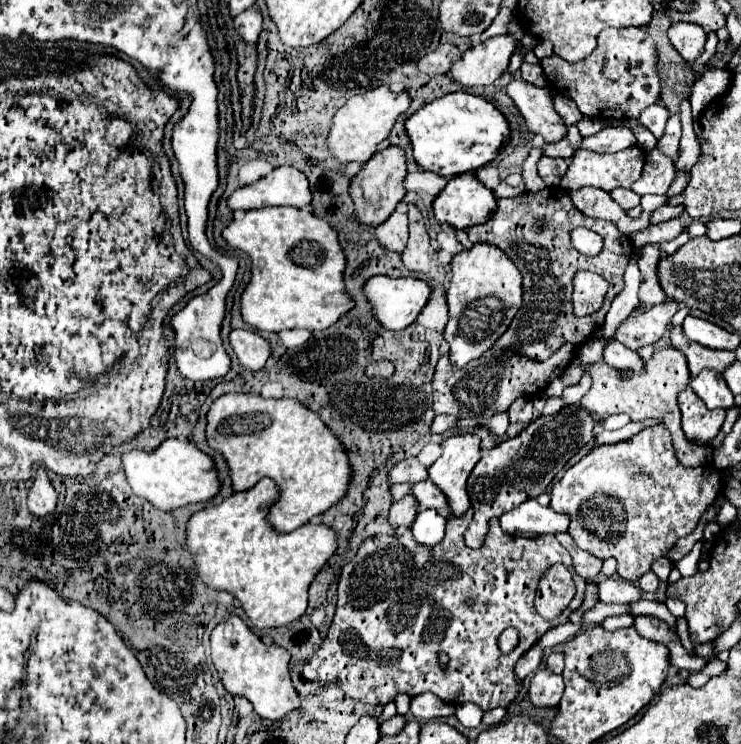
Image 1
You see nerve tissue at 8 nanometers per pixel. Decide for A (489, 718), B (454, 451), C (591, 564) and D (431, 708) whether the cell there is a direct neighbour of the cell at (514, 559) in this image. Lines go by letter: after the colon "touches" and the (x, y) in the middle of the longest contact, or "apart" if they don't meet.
A: touches (495, 707)
B: touches (459, 516)
C: touches (570, 557)
D: touches (435, 695)

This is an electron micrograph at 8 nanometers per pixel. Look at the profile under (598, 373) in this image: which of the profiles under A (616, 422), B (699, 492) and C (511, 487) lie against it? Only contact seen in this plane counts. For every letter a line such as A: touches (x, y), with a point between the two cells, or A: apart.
A: touches (617, 414)
B: touches (674, 450)
C: touches (588, 412)

